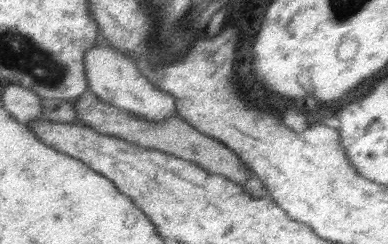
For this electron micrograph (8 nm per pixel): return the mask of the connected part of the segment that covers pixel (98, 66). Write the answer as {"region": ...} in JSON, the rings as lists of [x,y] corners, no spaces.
{"region":[[[103,38],[98,39],[97,44],[93,44],[93,48],[89,48],[85,52],[83,69],[87,75],[88,89],[99,100],[125,110],[133,116],[139,116],[149,122],[163,122],[175,114],[183,113],[181,104],[173,95],[162,89],[157,90],[147,77],[140,73],[136,63],[129,56],[111,48]]]}

